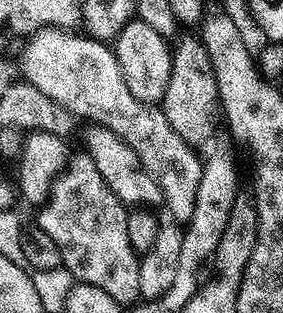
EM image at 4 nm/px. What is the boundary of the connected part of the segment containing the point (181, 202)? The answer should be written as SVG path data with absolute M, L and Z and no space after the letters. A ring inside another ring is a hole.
M48 28L39 30L38 33L30 35L26 39L27 47L23 50L23 66L21 62L22 77L33 88L41 88L49 100L61 104L69 113L75 115L76 119L88 118L88 123L103 126L109 132L113 132L133 152L137 152L137 160L141 160L144 170L148 170L157 180L157 184L163 193L162 205L167 206L167 210L172 214L174 221L179 224L186 222L193 216L193 204L197 204L197 187L201 185L201 172L203 162L198 158L196 151L177 132L173 132L173 127L169 125L169 120L165 120L165 112L158 105L150 102L137 100L133 92L129 92L129 87L125 85L125 76L121 76L121 68L115 59L114 49L108 43L99 42L90 36L82 36L77 32L66 32Z

